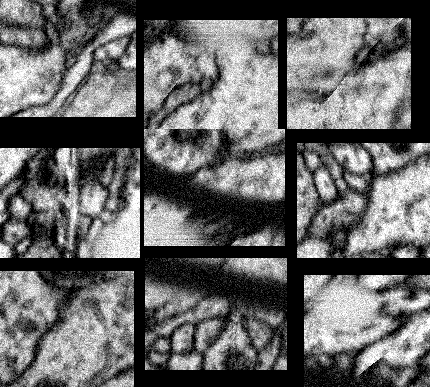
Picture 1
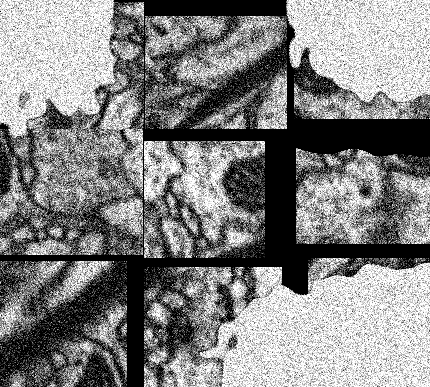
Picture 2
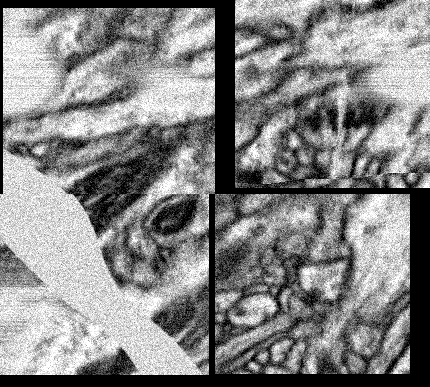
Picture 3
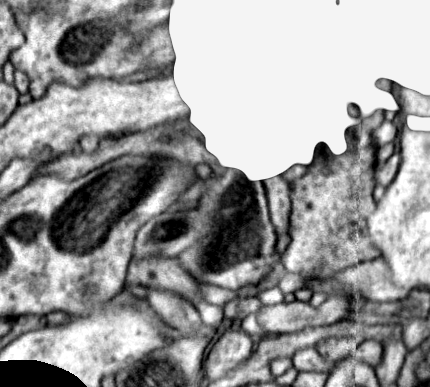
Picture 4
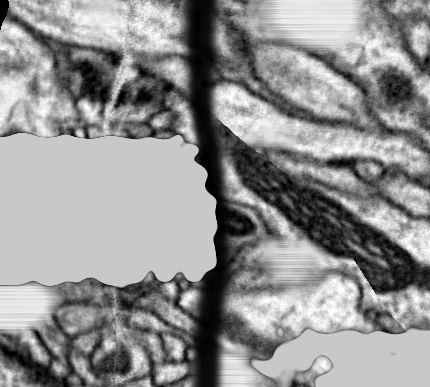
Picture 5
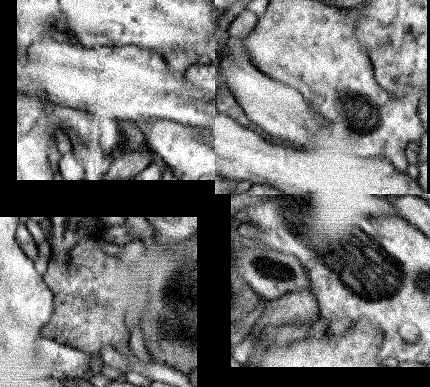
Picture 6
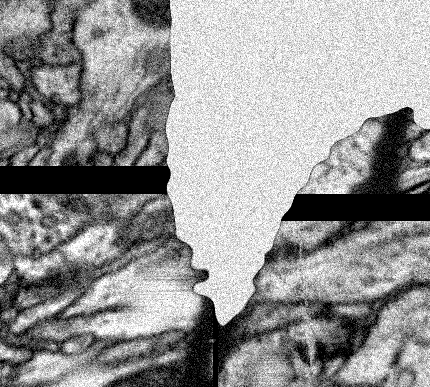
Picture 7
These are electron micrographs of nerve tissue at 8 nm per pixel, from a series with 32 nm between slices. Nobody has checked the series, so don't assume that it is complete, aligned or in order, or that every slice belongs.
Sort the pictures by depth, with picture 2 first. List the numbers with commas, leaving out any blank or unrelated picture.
2, 4, 6, 1, 5, 3, 7

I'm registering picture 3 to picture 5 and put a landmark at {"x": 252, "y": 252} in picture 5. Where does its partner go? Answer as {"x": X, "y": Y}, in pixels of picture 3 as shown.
{"x": 148, "y": 251}

